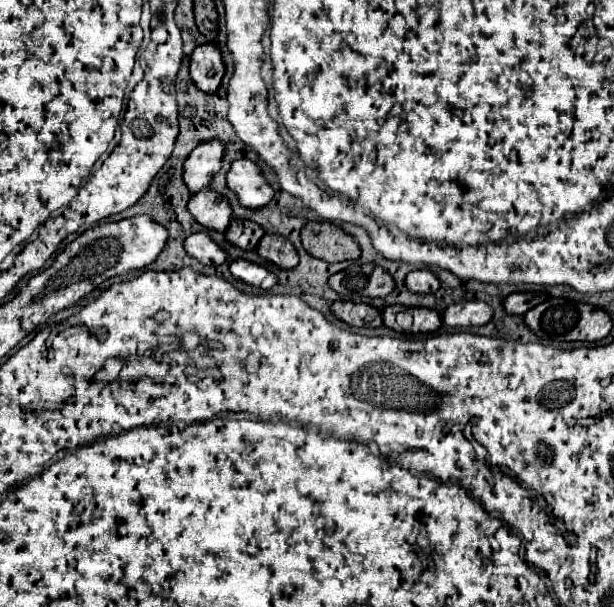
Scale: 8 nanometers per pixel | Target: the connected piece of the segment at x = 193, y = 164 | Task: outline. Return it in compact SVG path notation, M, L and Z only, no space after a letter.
M220 140L202 142L190 152L190 156L184 162L182 180L192 194L210 186L212 176L220 170L222 156L224 156L224 144Z

